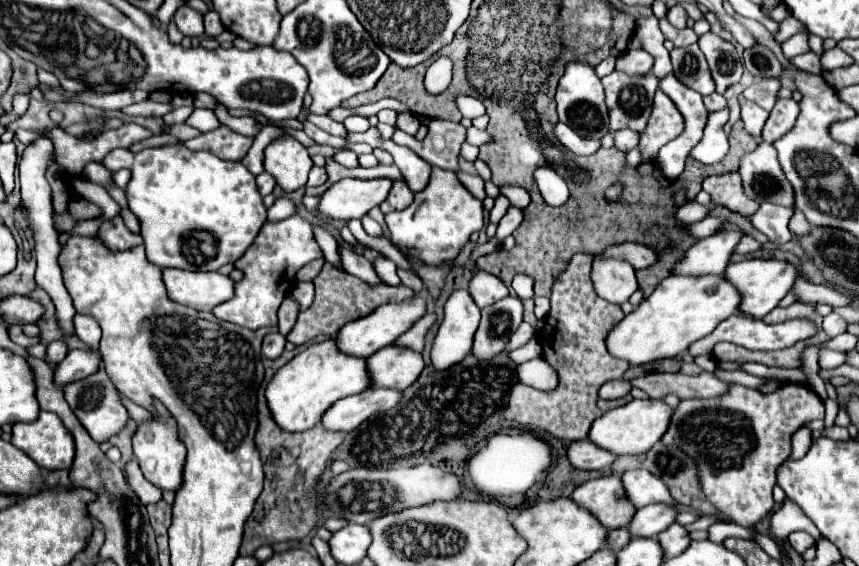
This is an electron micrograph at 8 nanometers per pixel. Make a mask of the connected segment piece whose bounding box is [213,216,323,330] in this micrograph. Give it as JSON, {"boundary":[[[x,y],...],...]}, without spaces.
{"boundary":[[[291,216],[281,222],[265,222],[253,244],[247,248],[247,252],[235,262],[235,268],[243,270],[245,276],[241,282],[237,282],[235,296],[217,308],[213,308],[213,314],[221,320],[229,320],[233,324],[241,324],[249,330],[257,330],[263,326],[275,326],[277,324],[277,310],[283,302],[283,298],[293,290],[295,286],[295,274],[297,270],[313,260],[323,258],[323,250],[319,248],[311,224],[301,216]]]}

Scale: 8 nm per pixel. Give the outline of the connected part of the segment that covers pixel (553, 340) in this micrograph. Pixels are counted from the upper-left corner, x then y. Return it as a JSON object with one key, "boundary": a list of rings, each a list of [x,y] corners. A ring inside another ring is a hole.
{"boundary":[[[575,254],[567,270],[555,280],[551,292],[551,310],[545,316],[545,326],[537,334],[543,348],[545,362],[557,372],[559,384],[555,390],[537,390],[531,386],[513,386],[509,402],[503,410],[505,420],[525,428],[549,434],[559,440],[583,440],[595,418],[601,416],[597,408],[599,388],[609,380],[619,380],[629,364],[609,356],[605,348],[605,336],[609,328],[621,320],[623,310],[619,304],[611,304],[597,296],[591,282],[591,254]]]}

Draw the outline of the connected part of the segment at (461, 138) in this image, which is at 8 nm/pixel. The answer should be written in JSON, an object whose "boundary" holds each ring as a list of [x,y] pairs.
{"boundary":[[[431,120],[425,140],[417,142],[415,137],[397,129],[392,140],[401,146],[409,146],[417,156],[425,158],[431,166],[443,170],[457,170],[459,148],[465,142],[465,128],[449,120]]]}

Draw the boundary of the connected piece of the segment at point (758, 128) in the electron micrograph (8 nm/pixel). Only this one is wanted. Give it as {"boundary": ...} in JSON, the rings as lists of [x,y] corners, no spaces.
{"boundary":[[[739,96],[739,102],[741,102],[741,120],[745,122],[745,130],[761,144],[763,142],[761,132],[763,132],[765,120],[769,118],[769,112],[763,110],[761,106],[757,106],[755,102],[745,100],[743,96]]]}

